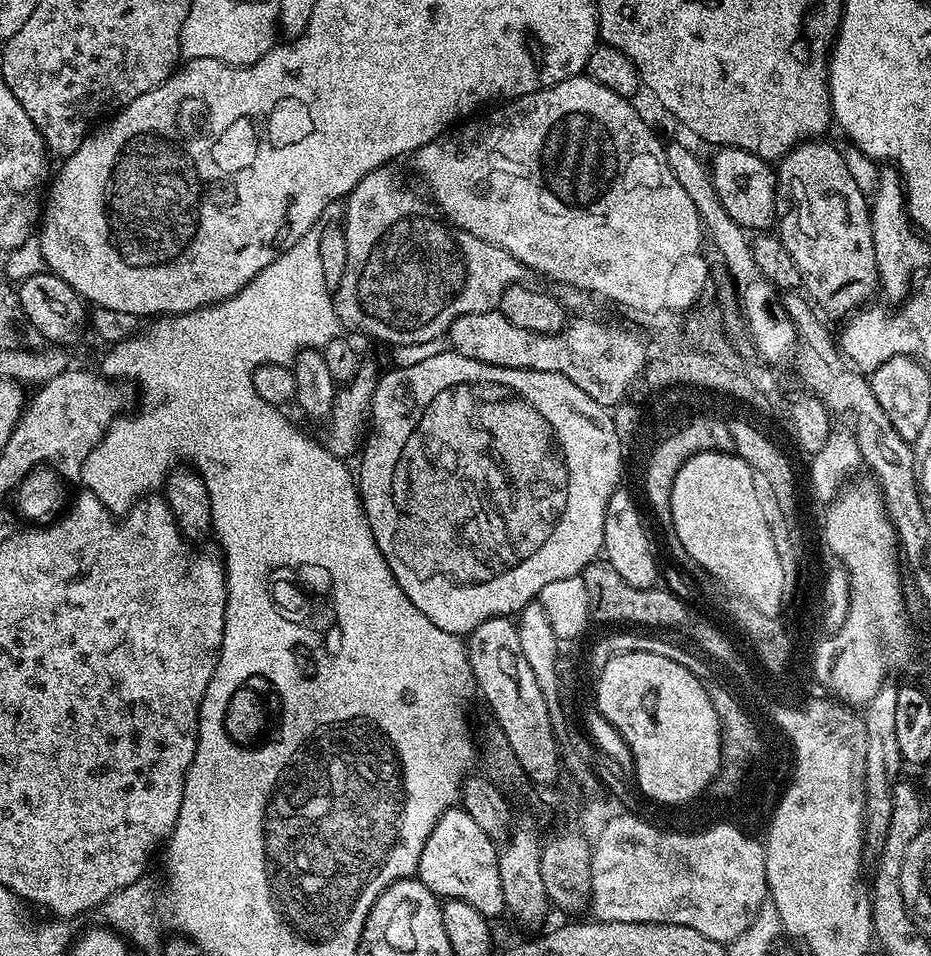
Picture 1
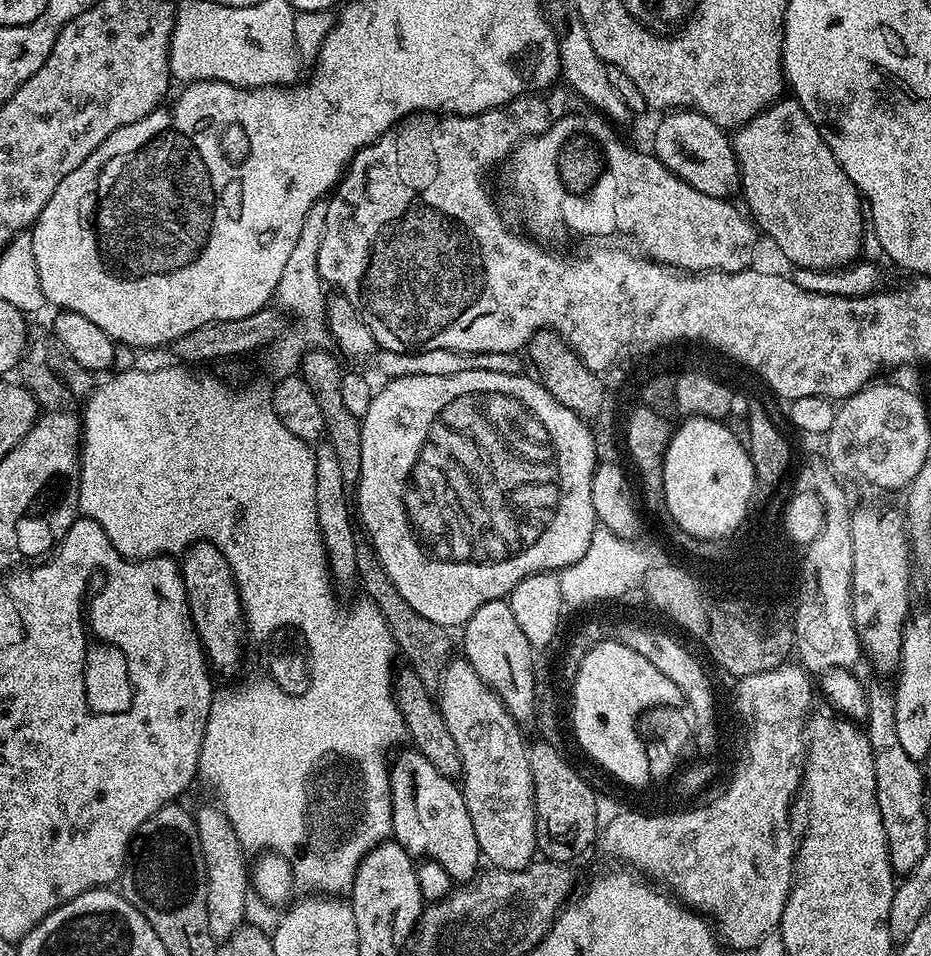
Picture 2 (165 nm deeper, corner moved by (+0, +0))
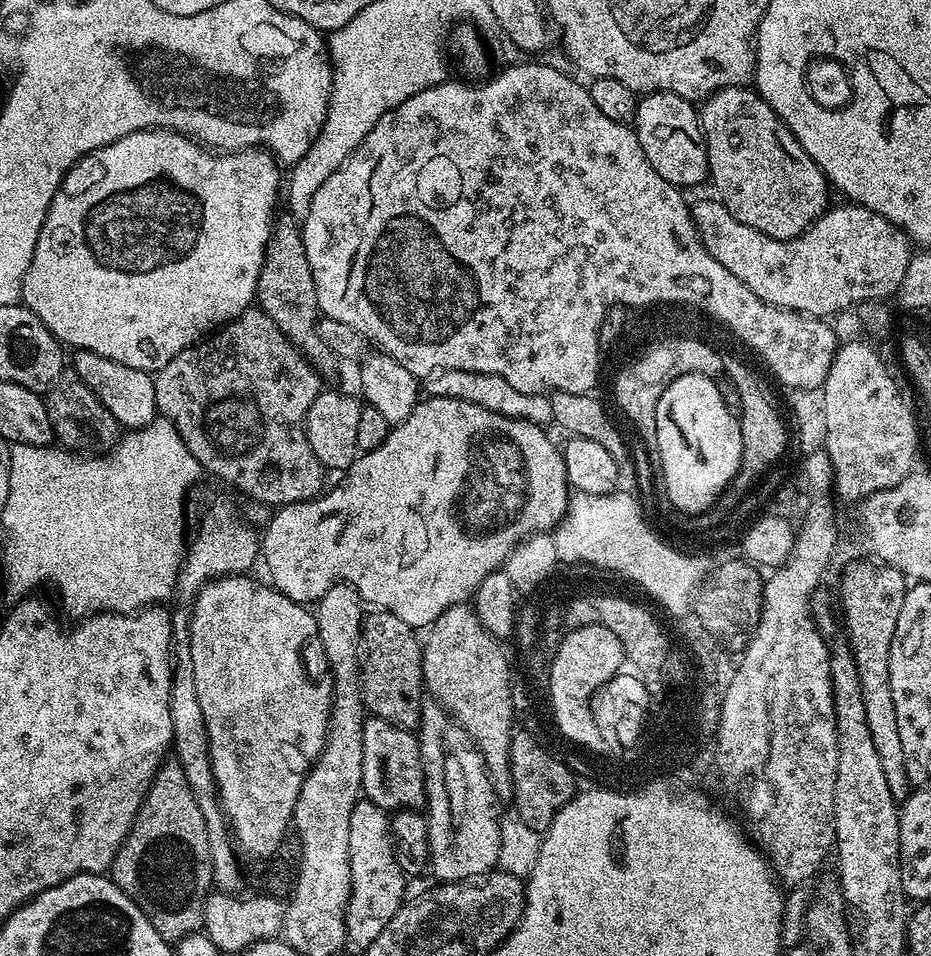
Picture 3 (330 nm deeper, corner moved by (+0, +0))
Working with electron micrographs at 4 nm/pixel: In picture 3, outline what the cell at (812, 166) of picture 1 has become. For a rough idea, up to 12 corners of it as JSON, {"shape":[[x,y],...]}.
{"shape":[[760,93],[699,105],[710,184],[738,222],[800,236],[824,171]]}

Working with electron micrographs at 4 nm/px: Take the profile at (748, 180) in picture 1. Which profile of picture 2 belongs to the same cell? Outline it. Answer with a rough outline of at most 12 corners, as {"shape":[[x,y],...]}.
{"shape":[[695,110],[657,126],[655,156],[716,200],[740,192],[729,133]]}

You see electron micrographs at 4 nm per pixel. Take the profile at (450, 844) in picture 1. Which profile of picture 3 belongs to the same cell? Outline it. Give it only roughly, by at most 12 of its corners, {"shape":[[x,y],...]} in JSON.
{"shape":[[371,715],[362,792],[385,810],[425,803],[419,739]]}

